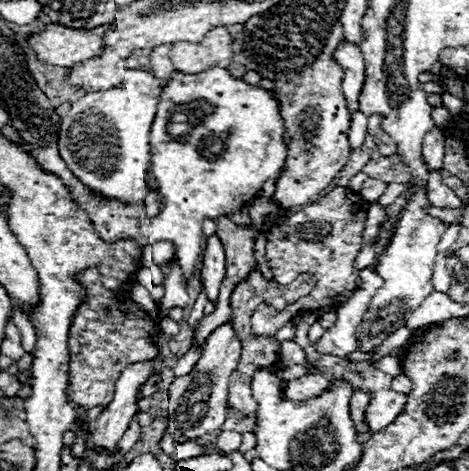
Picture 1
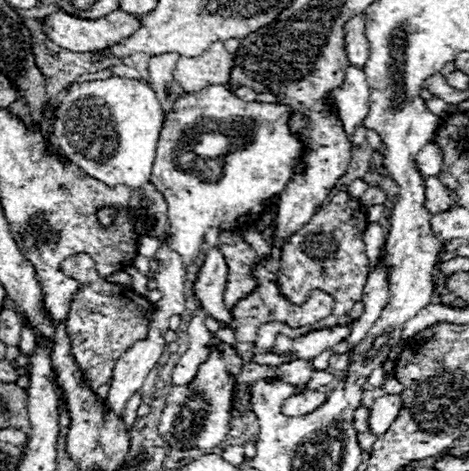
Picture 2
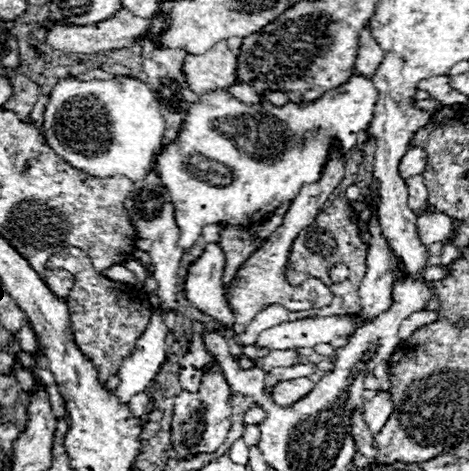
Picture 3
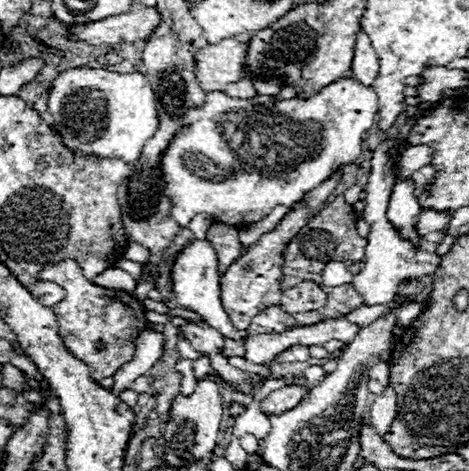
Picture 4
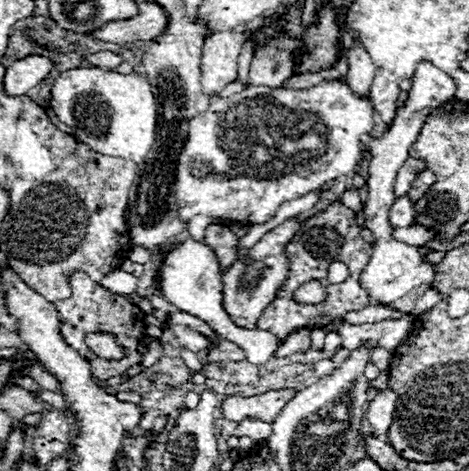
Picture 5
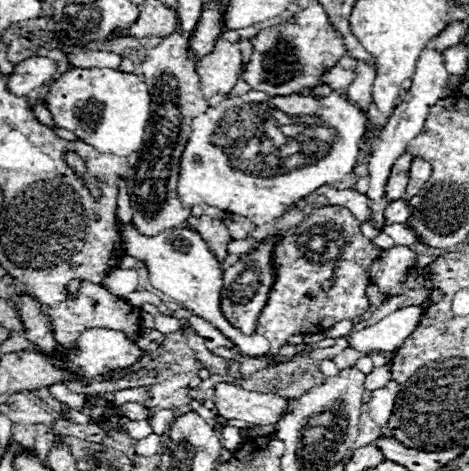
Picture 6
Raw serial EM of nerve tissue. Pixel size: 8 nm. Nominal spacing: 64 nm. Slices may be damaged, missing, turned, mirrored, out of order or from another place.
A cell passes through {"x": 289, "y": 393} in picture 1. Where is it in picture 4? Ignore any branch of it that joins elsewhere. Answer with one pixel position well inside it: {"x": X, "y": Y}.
{"x": 279, "y": 402}

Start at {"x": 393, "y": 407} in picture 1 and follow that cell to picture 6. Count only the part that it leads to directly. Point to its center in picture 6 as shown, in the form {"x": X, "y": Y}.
{"x": 381, "y": 402}

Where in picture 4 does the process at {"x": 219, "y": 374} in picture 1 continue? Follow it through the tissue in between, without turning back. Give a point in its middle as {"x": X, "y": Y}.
{"x": 195, "y": 421}

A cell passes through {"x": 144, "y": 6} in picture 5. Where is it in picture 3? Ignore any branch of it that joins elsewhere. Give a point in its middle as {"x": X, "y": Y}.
{"x": 118, "y": 33}

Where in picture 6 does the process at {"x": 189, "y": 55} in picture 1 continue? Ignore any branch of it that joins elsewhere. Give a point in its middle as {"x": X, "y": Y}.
{"x": 219, "y": 72}

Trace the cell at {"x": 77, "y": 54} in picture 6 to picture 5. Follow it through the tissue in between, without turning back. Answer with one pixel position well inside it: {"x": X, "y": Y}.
{"x": 101, "y": 60}

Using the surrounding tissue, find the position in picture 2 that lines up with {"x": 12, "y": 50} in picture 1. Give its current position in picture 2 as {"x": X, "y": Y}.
{"x": 17, "y": 33}

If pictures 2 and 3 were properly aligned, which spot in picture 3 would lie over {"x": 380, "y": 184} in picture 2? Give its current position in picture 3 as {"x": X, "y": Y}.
{"x": 372, "y": 187}

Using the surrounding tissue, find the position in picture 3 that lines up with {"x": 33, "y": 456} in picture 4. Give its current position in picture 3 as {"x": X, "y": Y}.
{"x": 36, "y": 458}

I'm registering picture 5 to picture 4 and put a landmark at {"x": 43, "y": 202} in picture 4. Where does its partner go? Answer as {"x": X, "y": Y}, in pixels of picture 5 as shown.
{"x": 60, "y": 204}

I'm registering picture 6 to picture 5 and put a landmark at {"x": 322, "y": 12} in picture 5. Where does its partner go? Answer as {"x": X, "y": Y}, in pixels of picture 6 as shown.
{"x": 324, "y": 21}

